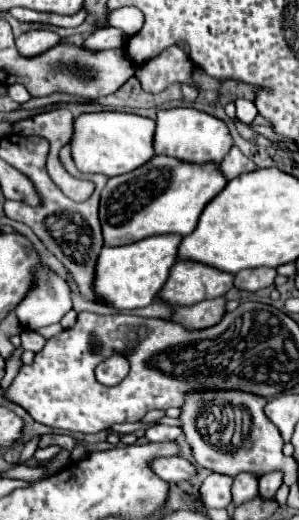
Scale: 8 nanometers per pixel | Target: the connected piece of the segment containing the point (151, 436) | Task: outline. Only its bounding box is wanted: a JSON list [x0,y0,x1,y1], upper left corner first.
[145,424,183,442]

